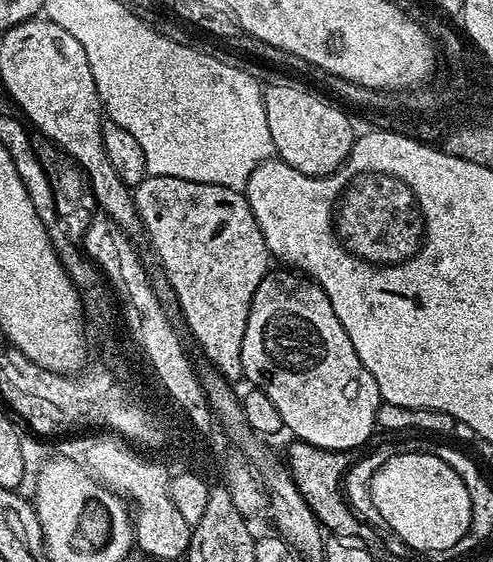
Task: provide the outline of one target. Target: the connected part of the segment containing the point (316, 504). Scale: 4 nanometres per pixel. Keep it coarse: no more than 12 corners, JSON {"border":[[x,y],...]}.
{"border":[[298,439],[288,471],[324,530],[370,542],[345,496],[352,458]]}

